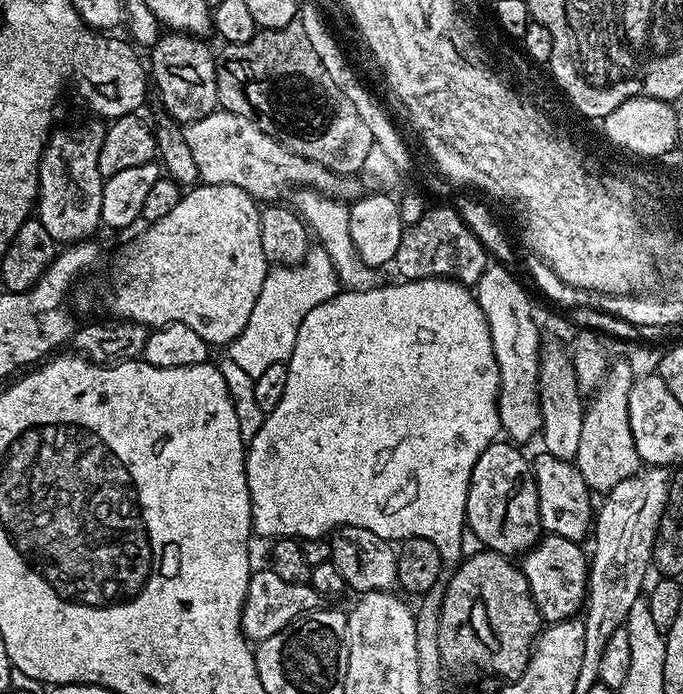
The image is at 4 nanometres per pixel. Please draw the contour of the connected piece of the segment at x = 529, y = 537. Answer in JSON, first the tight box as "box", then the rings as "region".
{"box":[464,458,542,557],"region":[[[481,458],[472,468],[472,481],[468,484],[468,497],[464,507],[467,527],[473,528],[480,535],[481,545],[487,546],[491,551],[500,552],[503,556],[515,557],[515,552],[524,554],[536,545],[541,539],[542,525],[540,522],[540,499],[538,486],[533,469],[524,460],[517,464],[499,464],[496,460]]]}

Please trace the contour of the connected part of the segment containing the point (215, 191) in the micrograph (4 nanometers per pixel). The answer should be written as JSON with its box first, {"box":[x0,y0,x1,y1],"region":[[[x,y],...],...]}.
{"box":[110,182,268,346],"region":[[[200,182],[189,187],[169,212],[155,219],[152,229],[133,248],[125,247],[122,268],[116,275],[116,294],[110,299],[111,311],[116,311],[121,321],[144,324],[152,330],[178,320],[198,330],[210,346],[228,344],[231,340],[233,343],[244,331],[262,280],[268,273],[257,201],[238,186]]]}

